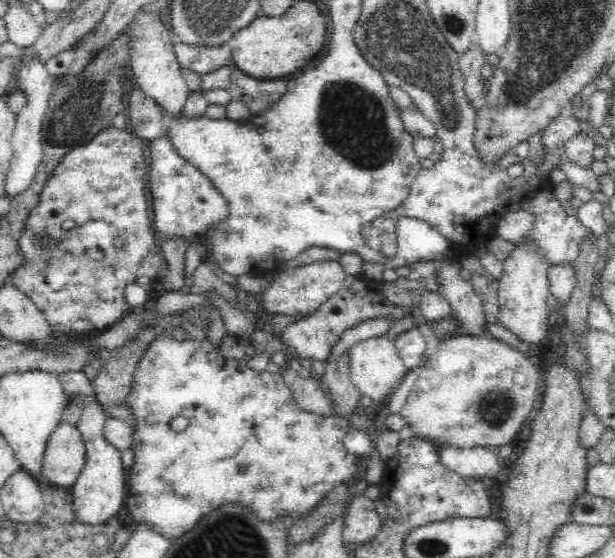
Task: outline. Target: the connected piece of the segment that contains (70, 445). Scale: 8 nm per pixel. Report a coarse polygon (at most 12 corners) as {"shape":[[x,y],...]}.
{"shape":[[76,426],[46,442],[41,480],[70,490],[86,462]]}

